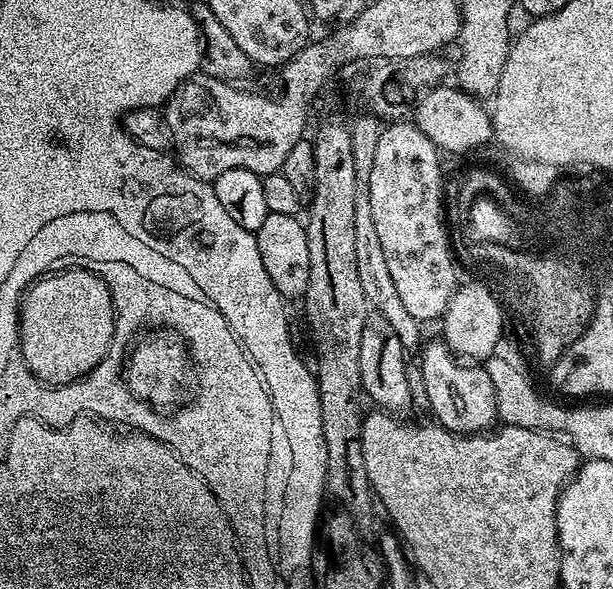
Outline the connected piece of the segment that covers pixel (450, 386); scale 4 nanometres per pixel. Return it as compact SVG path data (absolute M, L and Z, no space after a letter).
M440 338L428 343L429 340L420 348L419 353L422 354L421 387L425 390L425 399L429 402L430 409L433 410L432 418L449 431L460 435L488 432L499 419L495 385L488 370L476 362L454 355L453 350Z

